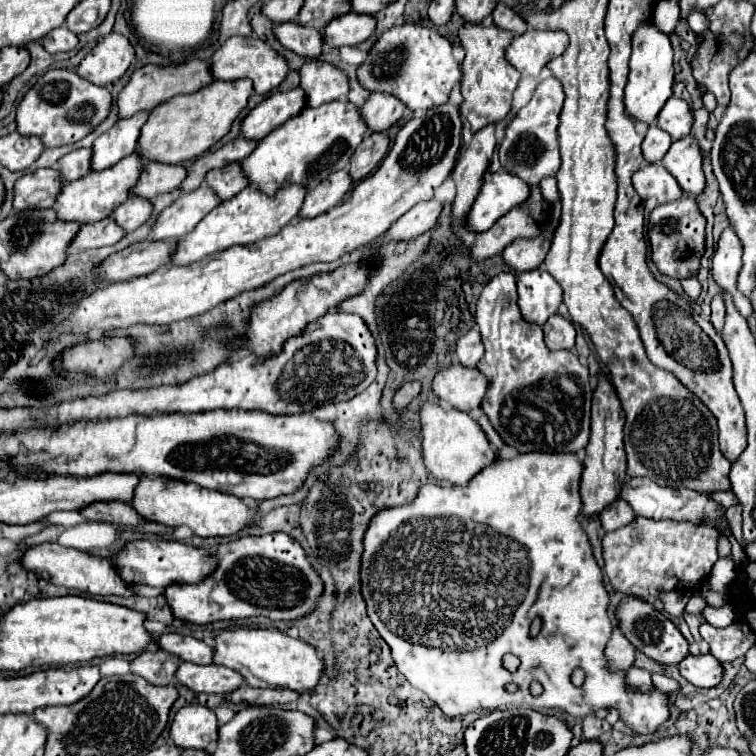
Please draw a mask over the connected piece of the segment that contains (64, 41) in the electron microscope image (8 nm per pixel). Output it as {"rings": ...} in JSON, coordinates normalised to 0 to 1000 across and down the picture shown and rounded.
{"rings":[[[87,34],[74,37],[71,42],[66,42],[58,53],[56,53],[58,63],[63,69],[93,69],[103,61],[103,48],[98,42],[93,42]]]}

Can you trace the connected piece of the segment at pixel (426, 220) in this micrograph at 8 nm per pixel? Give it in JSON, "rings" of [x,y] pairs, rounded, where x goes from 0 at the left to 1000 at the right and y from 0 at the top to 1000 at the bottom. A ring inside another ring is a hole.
{"rings":[[[563,265],[563,267],[553,267],[548,275],[542,275],[542,280],[537,280],[529,291],[524,291],[516,304],[505,312],[505,317],[542,317],[550,315],[561,307],[566,307],[579,286],[585,280],[585,267],[574,265]]]}

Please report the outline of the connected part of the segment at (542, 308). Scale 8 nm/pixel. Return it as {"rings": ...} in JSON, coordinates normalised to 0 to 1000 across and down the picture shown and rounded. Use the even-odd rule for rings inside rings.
{"rings":[[[717,354],[685,362],[685,405],[696,426],[720,429],[743,399],[741,376]]]}

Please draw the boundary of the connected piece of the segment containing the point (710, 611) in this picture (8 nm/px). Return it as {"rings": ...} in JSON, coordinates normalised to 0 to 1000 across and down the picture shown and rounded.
{"rings":[[[960,798],[952,804],[942,804],[942,802],[935,800],[929,813],[942,828],[955,831],[968,825],[975,819],[976,807],[967,803],[966,798]]]}

